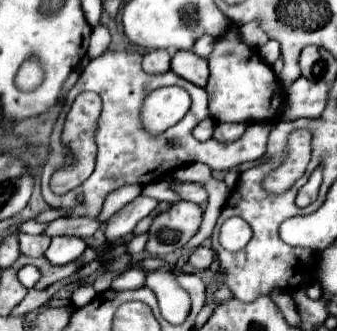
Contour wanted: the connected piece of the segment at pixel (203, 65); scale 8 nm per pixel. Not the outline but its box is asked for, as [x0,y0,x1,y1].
[171,51,209,87]

